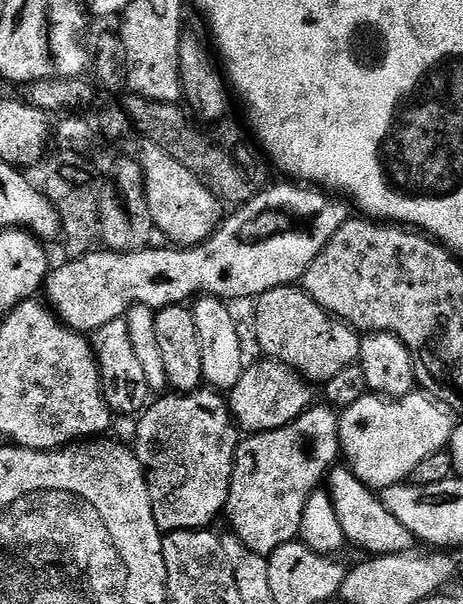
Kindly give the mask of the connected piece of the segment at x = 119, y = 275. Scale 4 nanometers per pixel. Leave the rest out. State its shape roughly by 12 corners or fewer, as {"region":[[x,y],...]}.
{"region":[[269,184],[191,247],[65,260],[47,304],[91,335],[136,305],[296,285],[350,219]]}

